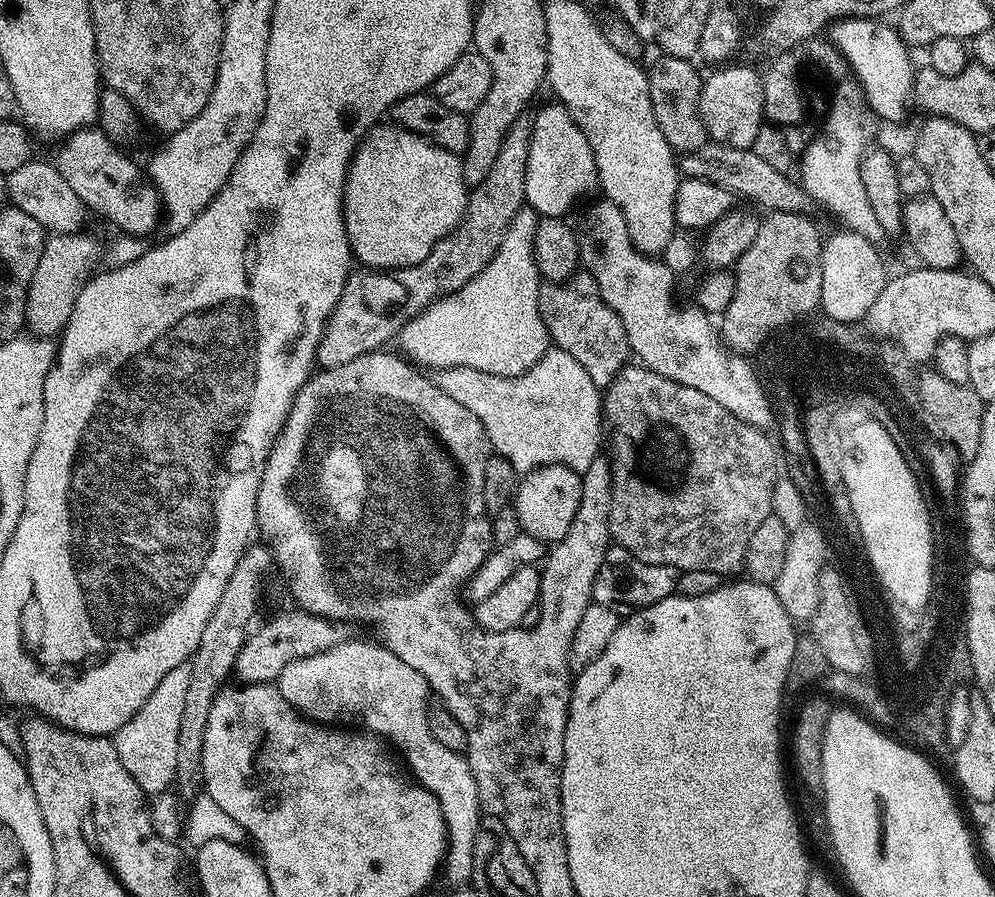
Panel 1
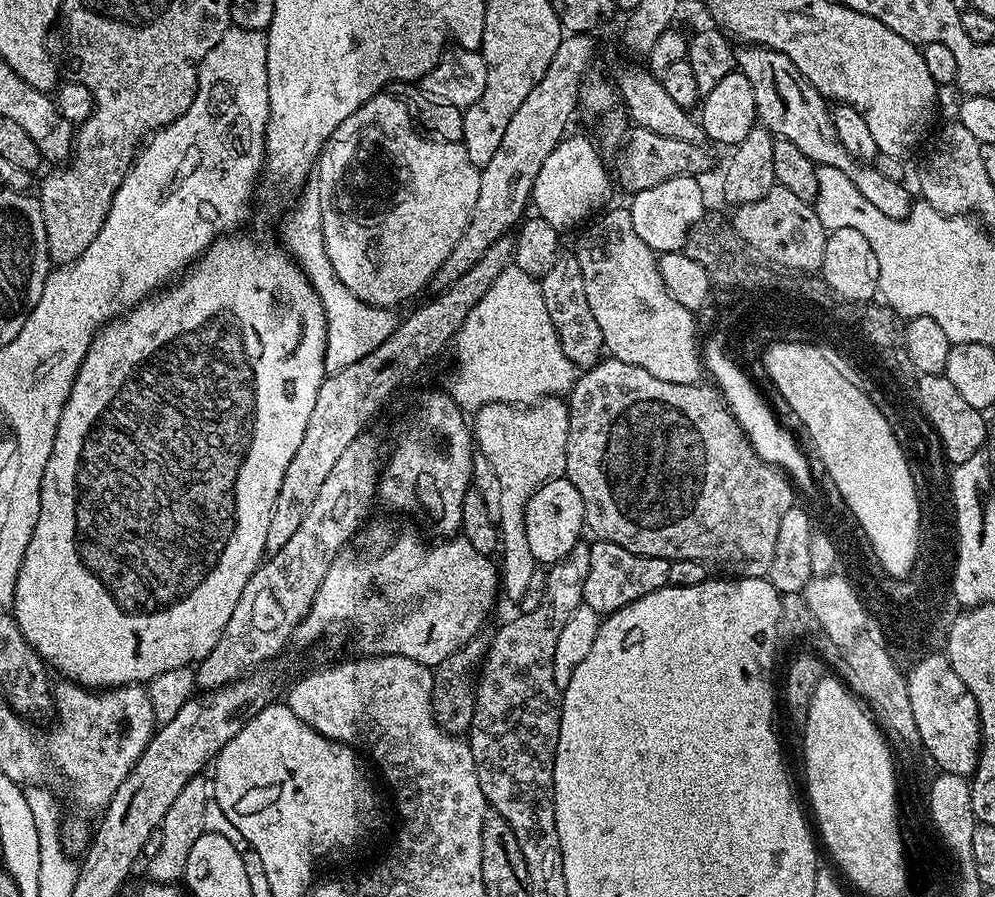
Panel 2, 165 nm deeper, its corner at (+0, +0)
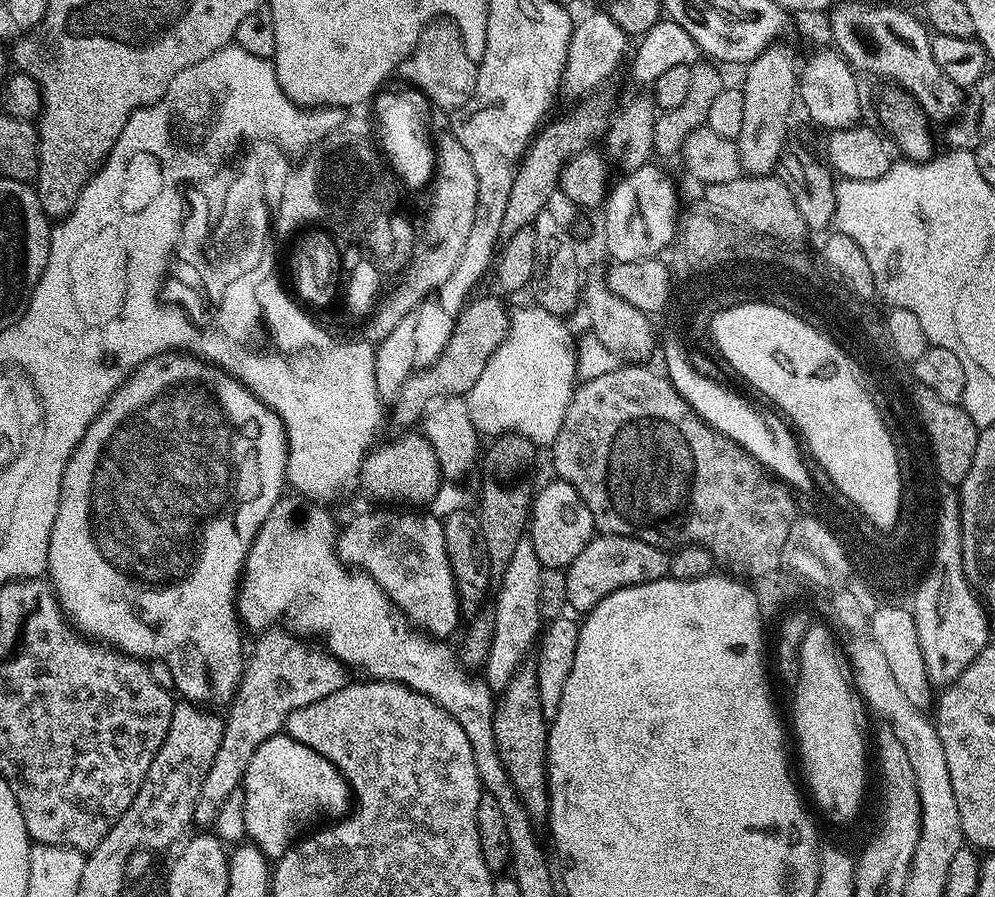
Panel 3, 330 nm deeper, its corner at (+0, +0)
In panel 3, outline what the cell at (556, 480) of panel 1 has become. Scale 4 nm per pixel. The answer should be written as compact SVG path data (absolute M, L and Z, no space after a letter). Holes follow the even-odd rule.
M552 478L541 492L539 489L532 497L532 511L526 532L532 537L538 562L545 568L564 570L590 543L596 532L596 523L590 510L586 510L586 502L582 502L578 490L564 480Z

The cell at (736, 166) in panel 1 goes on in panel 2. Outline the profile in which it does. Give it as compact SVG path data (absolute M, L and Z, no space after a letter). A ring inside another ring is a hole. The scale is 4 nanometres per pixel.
M633 127L629 131L622 147L619 149L620 161L614 170L615 179L631 193L650 190L650 186L658 186L658 182L670 182L670 178L679 176L699 177L711 166L707 147L690 142L682 142L680 138L665 138L663 134L654 134L645 128Z

